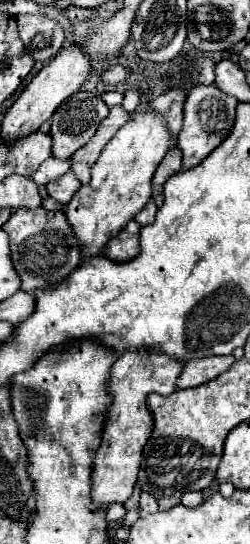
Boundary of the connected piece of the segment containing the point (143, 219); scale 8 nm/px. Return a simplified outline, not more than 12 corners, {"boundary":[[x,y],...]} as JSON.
{"boundary":[[150,198],[134,220],[142,226],[152,224],[156,216],[154,200]]}

